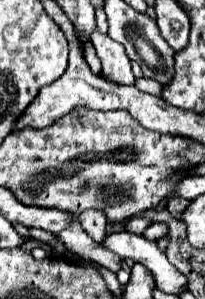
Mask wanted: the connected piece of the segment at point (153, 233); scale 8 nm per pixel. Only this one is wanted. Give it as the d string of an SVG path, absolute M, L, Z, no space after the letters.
M151 224L143 233L148 240L157 242L161 236L167 234L167 226L165 224Z

